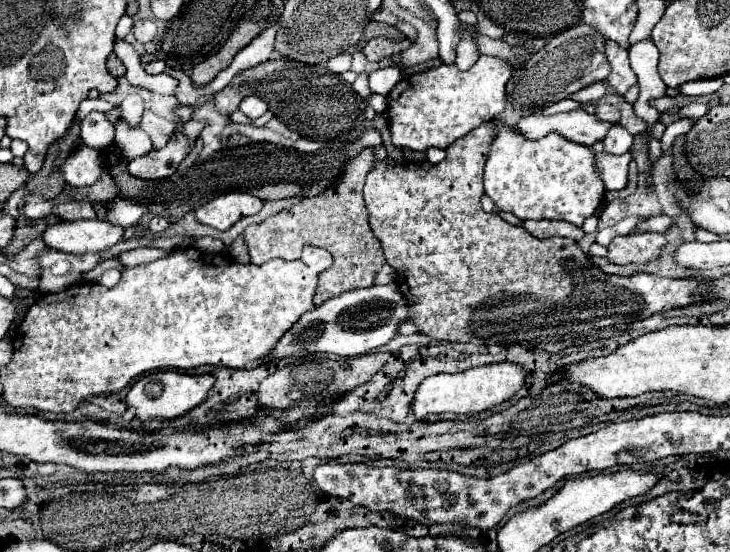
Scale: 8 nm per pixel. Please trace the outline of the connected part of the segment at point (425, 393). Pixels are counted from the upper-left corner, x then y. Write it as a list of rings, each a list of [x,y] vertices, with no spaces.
[[[512,362],[468,368],[458,374],[436,374],[420,382],[412,400],[412,414],[416,420],[424,420],[426,416],[444,414],[444,412],[452,412],[452,414],[484,412],[510,400],[524,386],[524,378],[526,378],[524,368]]]

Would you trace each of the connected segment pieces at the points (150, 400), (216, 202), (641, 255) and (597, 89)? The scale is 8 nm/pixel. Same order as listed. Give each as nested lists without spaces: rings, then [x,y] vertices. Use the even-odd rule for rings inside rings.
[[[164,370],[164,372],[152,372],[142,376],[126,394],[126,406],[136,410],[136,418],[142,422],[148,420],[172,420],[180,418],[200,402],[204,402],[208,390],[214,386],[214,376],[190,376],[176,370]]]
[[[228,192],[222,194],[208,204],[200,206],[196,210],[196,220],[200,224],[208,224],[216,230],[228,230],[232,228],[240,218],[254,216],[262,210],[264,202],[256,196],[250,196],[246,192]]]
[[[636,232],[628,236],[614,236],[608,244],[606,258],[612,264],[648,264],[656,260],[668,244],[664,234]]]
[[[598,82],[598,84],[592,84],[592,86],[582,88],[580,92],[572,94],[570,98],[576,100],[576,102],[586,104],[586,102],[596,102],[596,100],[600,100],[600,98],[604,98],[604,96],[606,96],[606,84],[604,84],[604,82]]]

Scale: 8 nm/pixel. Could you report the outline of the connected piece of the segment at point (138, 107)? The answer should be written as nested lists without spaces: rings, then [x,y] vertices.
[[[126,96],[120,104],[120,118],[126,120],[130,126],[138,126],[142,120],[142,112],[144,112],[144,102],[140,96]]]

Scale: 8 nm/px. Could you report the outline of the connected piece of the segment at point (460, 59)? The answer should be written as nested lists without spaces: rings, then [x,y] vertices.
[[[466,24],[466,34],[460,34],[460,42],[456,48],[456,66],[460,70],[468,70],[476,60],[478,60],[478,48],[476,48],[476,40],[474,36],[474,26]]]

